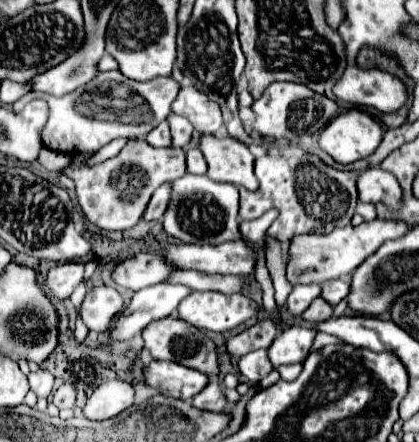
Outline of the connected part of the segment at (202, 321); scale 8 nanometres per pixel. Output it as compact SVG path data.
M193 291L189 297L185 297L179 303L177 313L179 313L181 319L185 319L187 323L195 325L197 329L225 333L225 331L235 329L241 323L249 321L251 317L255 317L257 315L257 305L251 299L247 299L245 295L241 295L241 293L225 295L225 293L219 293L219 291L215 291L215 293L199 293L199 291Z

